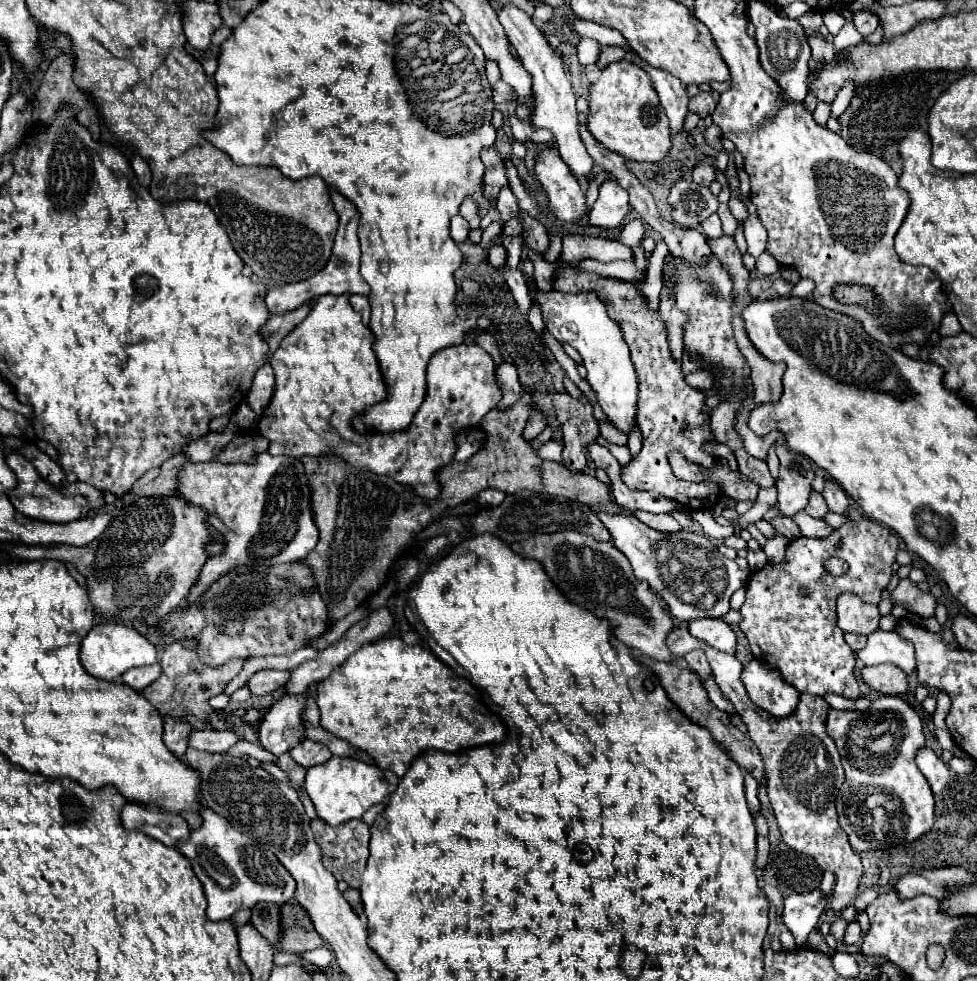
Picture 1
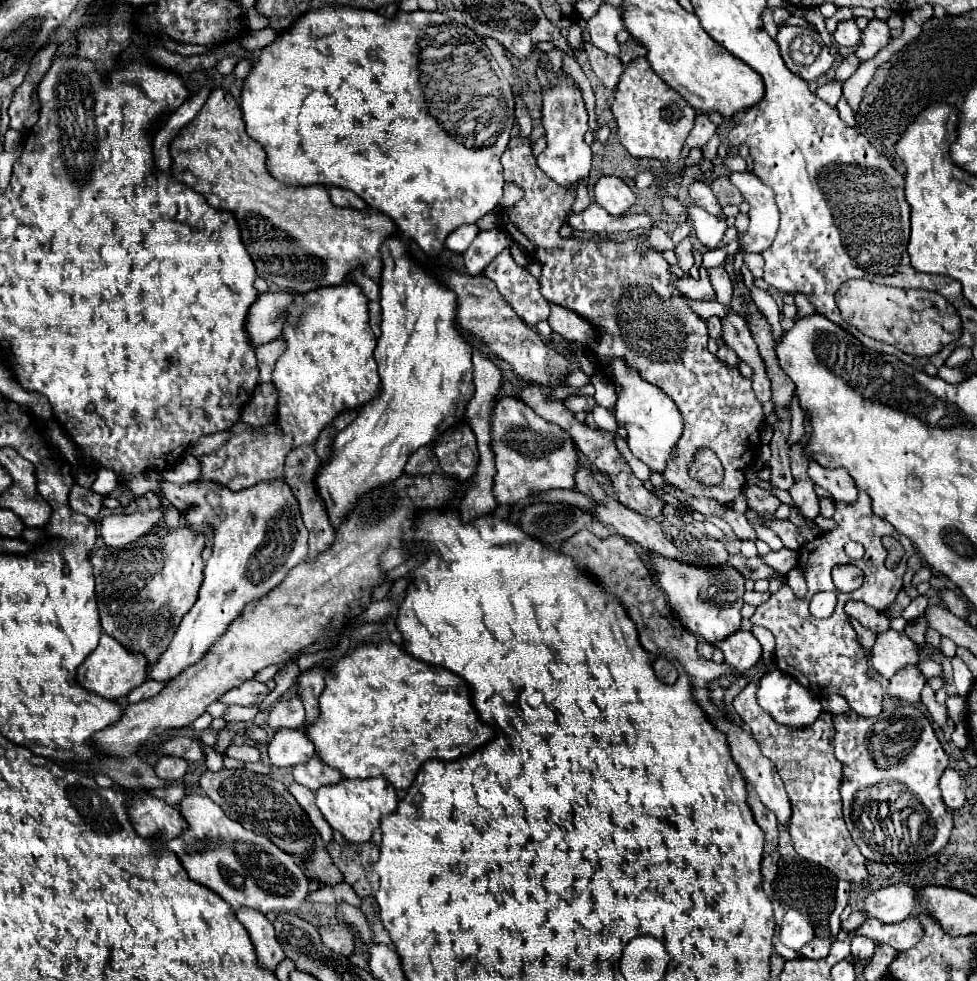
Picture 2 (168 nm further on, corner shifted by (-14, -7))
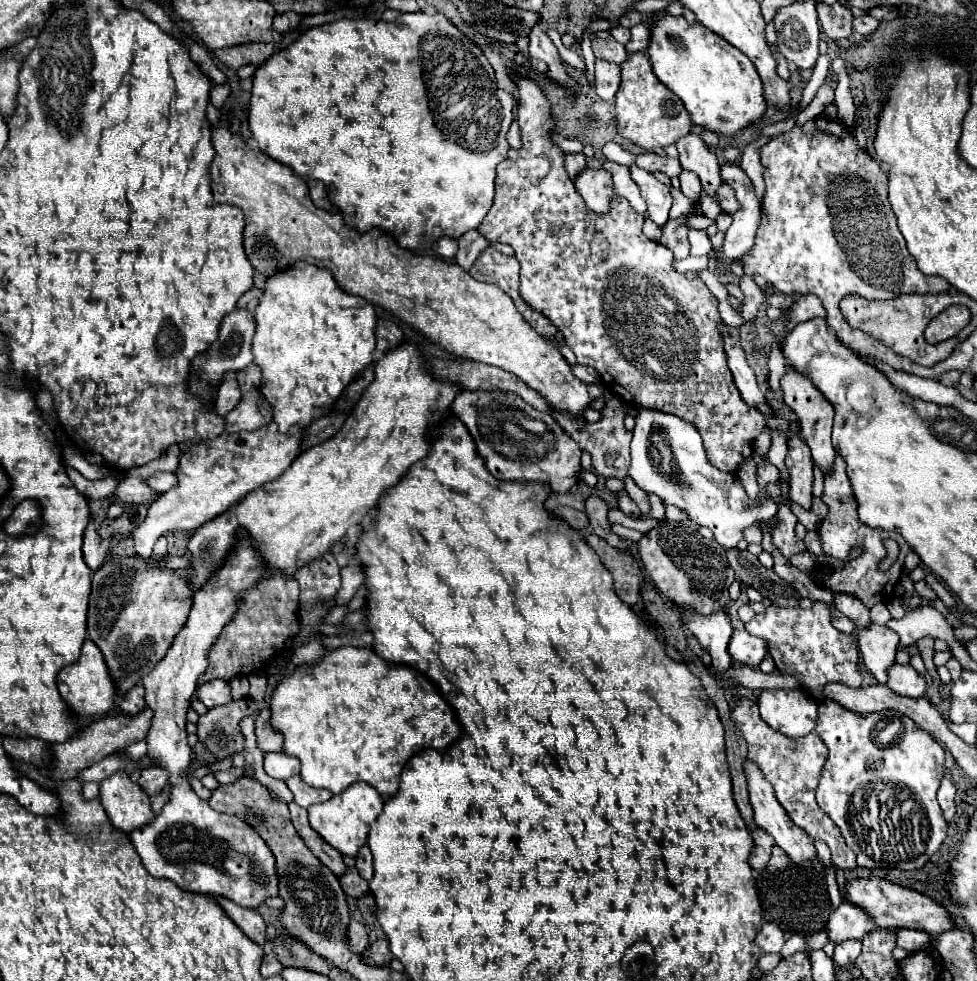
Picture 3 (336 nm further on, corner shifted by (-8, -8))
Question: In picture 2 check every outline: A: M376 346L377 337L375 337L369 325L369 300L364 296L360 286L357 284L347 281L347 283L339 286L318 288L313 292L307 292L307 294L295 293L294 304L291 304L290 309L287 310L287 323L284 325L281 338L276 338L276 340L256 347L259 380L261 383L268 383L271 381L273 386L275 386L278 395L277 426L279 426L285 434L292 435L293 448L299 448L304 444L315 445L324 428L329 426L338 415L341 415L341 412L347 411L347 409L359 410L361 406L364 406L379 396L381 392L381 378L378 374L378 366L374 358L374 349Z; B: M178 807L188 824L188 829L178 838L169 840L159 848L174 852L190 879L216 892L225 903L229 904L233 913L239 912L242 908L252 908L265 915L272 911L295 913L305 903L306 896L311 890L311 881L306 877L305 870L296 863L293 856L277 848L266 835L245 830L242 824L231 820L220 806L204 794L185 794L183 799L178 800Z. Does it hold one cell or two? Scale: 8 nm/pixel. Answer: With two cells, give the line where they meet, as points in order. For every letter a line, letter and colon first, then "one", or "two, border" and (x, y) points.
A: two, border (282, 336), (286, 346), (275, 361), (271, 372), (271, 380)
B: one

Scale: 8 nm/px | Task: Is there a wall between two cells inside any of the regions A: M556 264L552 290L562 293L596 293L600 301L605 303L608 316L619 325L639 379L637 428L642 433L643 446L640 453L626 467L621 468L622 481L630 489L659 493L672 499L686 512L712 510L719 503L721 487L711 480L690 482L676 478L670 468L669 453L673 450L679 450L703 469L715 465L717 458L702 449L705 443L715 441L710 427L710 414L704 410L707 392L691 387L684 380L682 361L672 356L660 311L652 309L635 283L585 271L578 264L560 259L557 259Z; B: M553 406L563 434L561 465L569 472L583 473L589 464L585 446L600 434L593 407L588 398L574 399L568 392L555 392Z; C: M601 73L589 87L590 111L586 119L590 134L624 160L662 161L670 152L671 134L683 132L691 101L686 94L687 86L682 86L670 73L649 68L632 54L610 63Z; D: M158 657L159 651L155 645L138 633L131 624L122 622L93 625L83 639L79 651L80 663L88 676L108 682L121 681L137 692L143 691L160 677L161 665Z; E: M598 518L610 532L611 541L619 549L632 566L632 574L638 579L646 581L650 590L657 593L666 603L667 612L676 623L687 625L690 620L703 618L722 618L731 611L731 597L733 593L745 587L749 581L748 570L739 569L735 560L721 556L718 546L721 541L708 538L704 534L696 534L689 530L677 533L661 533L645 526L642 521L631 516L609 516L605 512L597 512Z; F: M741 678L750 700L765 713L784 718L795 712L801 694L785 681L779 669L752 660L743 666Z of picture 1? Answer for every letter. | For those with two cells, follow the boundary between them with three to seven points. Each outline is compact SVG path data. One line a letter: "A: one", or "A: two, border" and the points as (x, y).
A: one
B: one
C: two, border (627, 58), (636, 62), (649, 76), (667, 116), (668, 128), (672, 132)
D: two, border (157, 662), (128, 668), (121, 675), (120, 680)
E: one
F: one

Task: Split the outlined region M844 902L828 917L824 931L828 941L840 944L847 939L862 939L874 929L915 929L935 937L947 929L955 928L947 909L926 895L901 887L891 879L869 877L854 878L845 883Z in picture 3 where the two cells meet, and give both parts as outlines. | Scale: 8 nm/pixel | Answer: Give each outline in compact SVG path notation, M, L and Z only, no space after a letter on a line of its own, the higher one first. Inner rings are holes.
M875 877L854 878L845 885L844 902L863 909L878 929L915 929L935 937L938 933L955 928L951 917L949 917L949 912L944 906L936 903L933 899L929 899L926 895L918 893L918 891L901 887L900 884L887 879L887 877L884 879Z
M845 902L831 913L824 926L828 941L836 944L853 938L861 940L874 929L877 929L874 921L863 909Z

